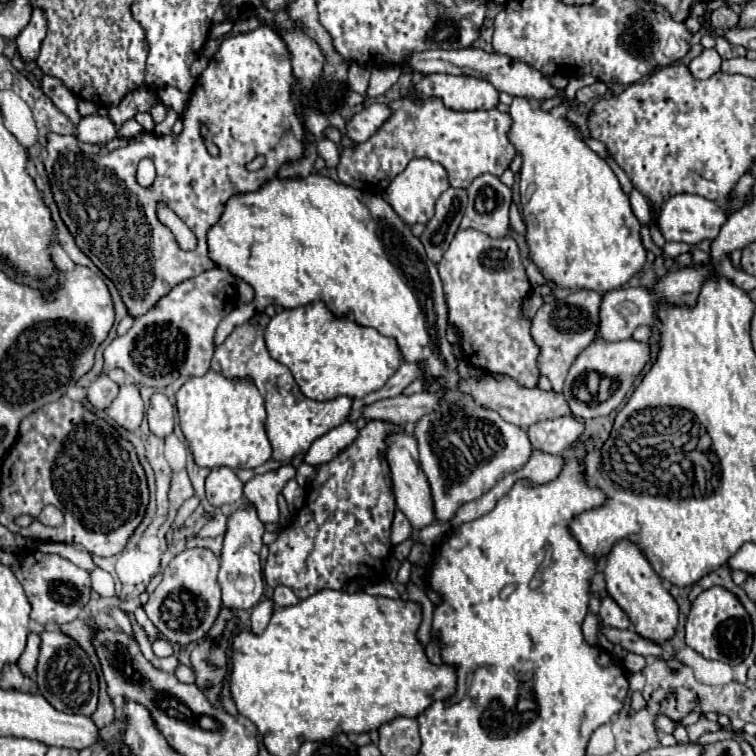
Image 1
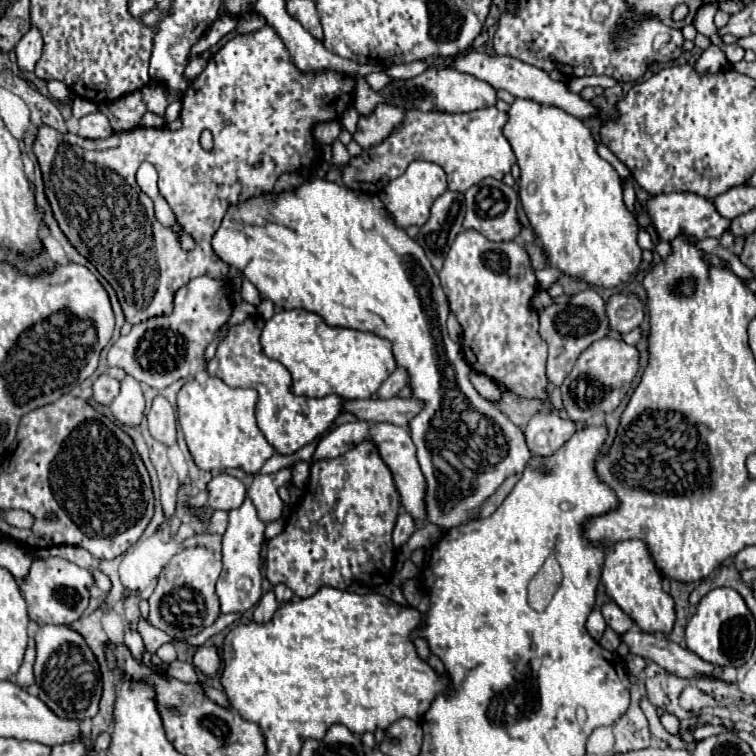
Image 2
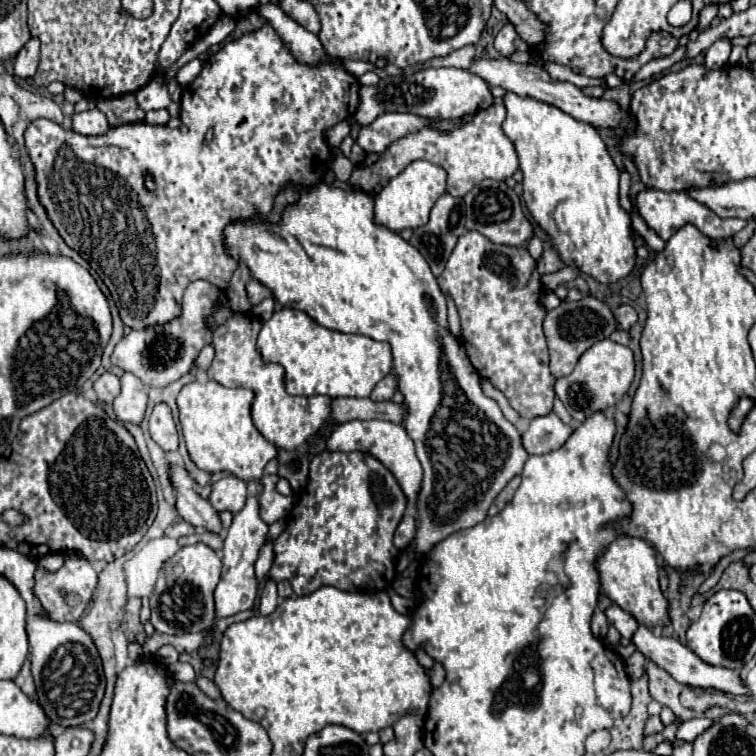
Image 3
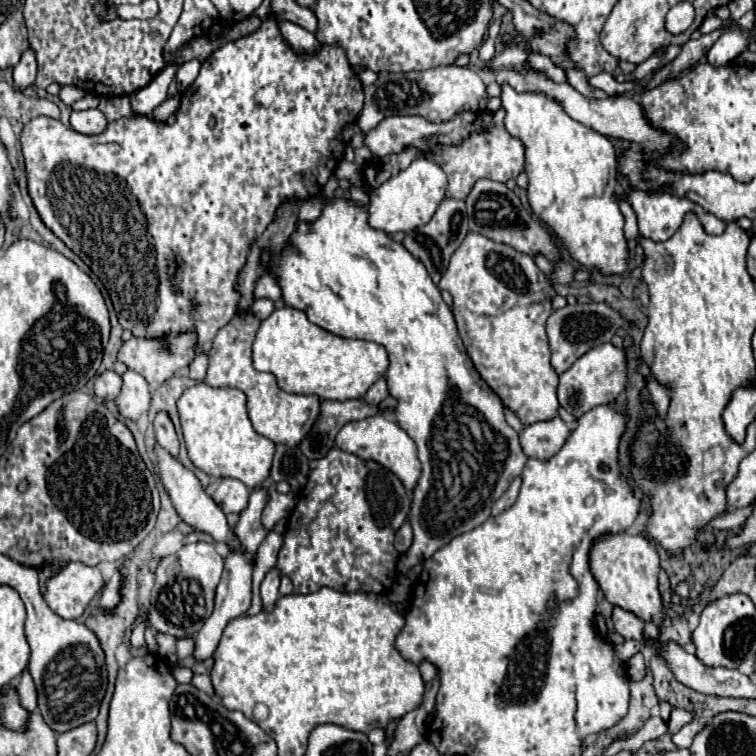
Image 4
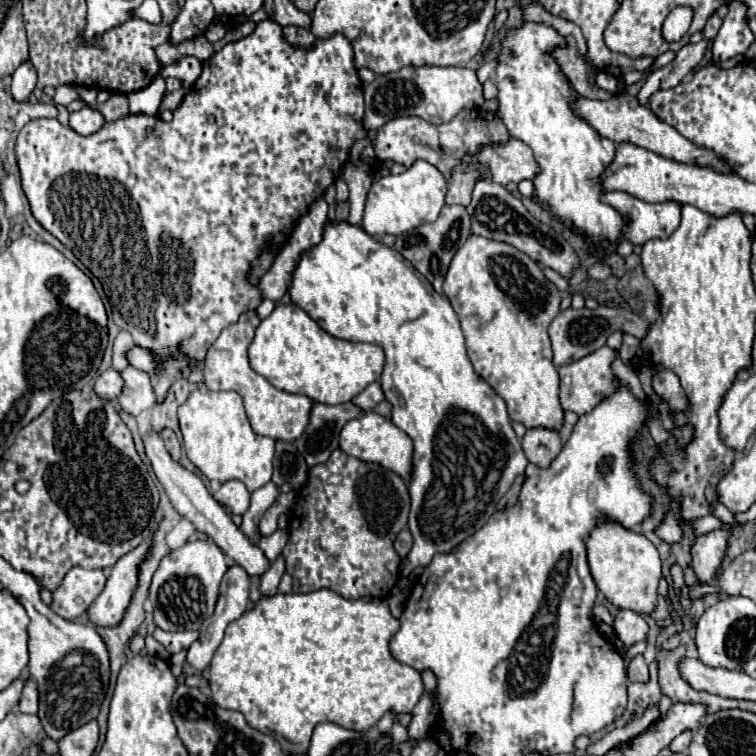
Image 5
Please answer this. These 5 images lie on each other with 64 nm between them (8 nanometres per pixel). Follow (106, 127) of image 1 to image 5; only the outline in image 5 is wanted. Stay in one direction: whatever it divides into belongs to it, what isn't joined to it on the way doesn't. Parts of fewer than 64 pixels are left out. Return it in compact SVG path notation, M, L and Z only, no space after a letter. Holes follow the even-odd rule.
M82 108L82 110L70 114L70 128L82 136L90 136L90 134L98 132L102 126L104 126L102 114L92 108Z

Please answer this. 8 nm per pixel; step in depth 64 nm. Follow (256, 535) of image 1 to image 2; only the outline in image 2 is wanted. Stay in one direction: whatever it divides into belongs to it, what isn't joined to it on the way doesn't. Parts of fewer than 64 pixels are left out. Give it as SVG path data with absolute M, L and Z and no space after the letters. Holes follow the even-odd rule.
M244 500L244 504L236 510L230 510L228 530L222 540L222 574L216 584L216 594L220 600L220 612L246 612L250 610L262 596L262 574L260 574L260 550L264 542L264 522L258 518L252 500Z

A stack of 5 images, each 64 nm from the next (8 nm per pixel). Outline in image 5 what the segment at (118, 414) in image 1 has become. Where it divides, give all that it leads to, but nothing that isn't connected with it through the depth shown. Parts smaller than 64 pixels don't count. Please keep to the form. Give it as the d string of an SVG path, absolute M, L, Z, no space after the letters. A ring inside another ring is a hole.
M128 366L126 370L122 370L122 378L124 378L124 390L118 402L124 412L138 416L142 410L148 410L156 404L152 380L146 372Z

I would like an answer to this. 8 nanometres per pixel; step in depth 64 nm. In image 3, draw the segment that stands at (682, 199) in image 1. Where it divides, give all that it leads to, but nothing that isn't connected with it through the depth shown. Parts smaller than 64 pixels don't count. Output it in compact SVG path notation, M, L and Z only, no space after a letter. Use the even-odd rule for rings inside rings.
M646 188L642 192L636 194L634 204L638 208L638 214L642 216L642 220L648 224L650 230L654 230L662 240L668 240L678 228L682 228L686 222L692 222L694 226L698 226L698 230L702 234L706 234L708 238L726 238L732 236L736 232L740 232L746 222L738 220L738 218L726 218L722 220L720 216L716 216L710 208L698 204L696 200L692 200L686 192L662 192L662 190L654 190L654 188Z

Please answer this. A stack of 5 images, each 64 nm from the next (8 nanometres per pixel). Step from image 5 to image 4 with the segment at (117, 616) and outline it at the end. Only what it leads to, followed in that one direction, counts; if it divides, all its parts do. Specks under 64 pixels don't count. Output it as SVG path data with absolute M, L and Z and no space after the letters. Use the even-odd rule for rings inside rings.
M116 570L114 576L106 582L104 592L100 594L100 600L98 600L98 608L100 608L100 610L112 612L112 610L120 604L120 600L122 600L122 594L120 594L122 584L124 584L124 578L122 578L120 570Z

